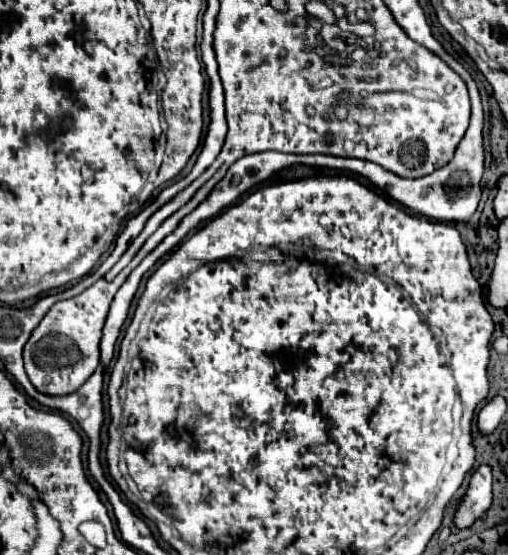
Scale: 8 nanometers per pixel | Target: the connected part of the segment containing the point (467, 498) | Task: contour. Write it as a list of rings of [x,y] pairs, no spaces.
[[[481,465],[473,472],[469,480],[469,488],[461,496],[453,514],[455,528],[459,530],[469,528],[491,506],[492,482],[492,470],[489,465]]]

